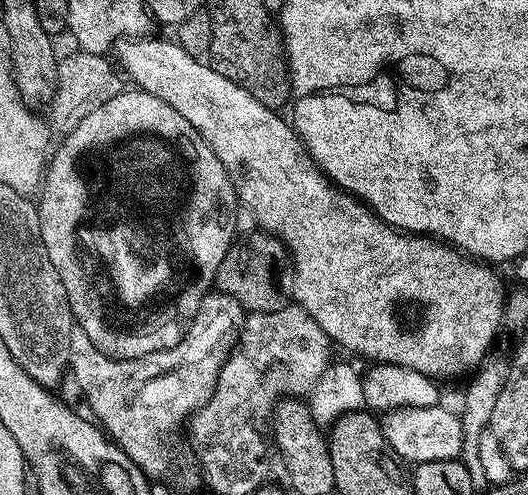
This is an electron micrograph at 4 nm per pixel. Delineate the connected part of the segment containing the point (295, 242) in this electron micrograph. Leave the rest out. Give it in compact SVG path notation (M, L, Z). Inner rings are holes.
M126 37L121 41L115 42L112 48L112 55L116 60L117 66L121 68L129 82L130 79L134 82L131 84L137 90L144 93L152 93L152 97L160 97L160 101L164 101L164 105L172 105L172 109L176 109L176 113L180 113L180 117L184 117L184 121L188 121L188 125L192 125L192 129L196 129L196 133L200 133L200 137L209 145L212 153L216 153L220 165L224 165L224 169L234 186L234 191L238 194L239 204L252 209L255 224L261 230L269 231L271 235L278 236L285 243L289 258L291 260L294 258L293 302L308 312L312 317L312 321L316 321L316 325L320 325L320 329L324 329L324 333L330 338L331 344L338 346L339 343L344 350L351 351L354 355L363 355L366 359L374 359L370 361L375 364L391 363L392 365L400 365L408 369L416 369L420 373L431 377L454 375L461 367L474 369L478 366L482 356L491 349L494 343L492 342L494 334L497 333L498 327L501 328L503 326L504 290L502 291L501 281L490 272L493 270L489 266L463 259L457 252L451 251L440 241L435 241L429 237L411 237L409 234L401 233L391 227L389 223L383 223L365 203L328 182L318 164L311 159L306 148L302 146L302 141L298 138L297 131L287 120L285 123L278 116L281 114L275 108L260 105L260 101L256 101L256 97L252 97L252 93L248 93L248 89L240 89L232 81L228 81L228 77L216 73L209 62L196 57L188 57L188 53L184 53L184 49L180 49L180 45L173 38L146 38Z

